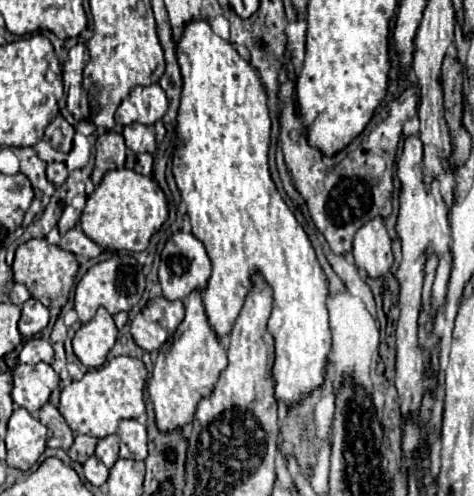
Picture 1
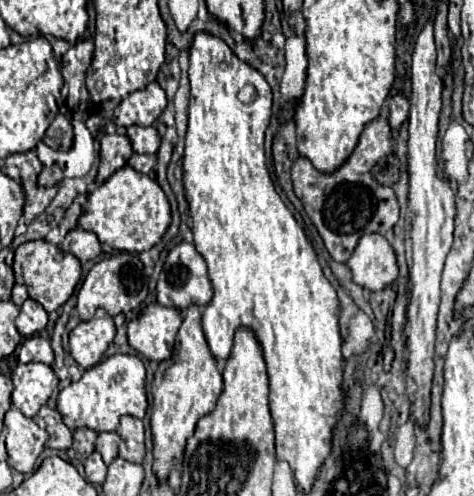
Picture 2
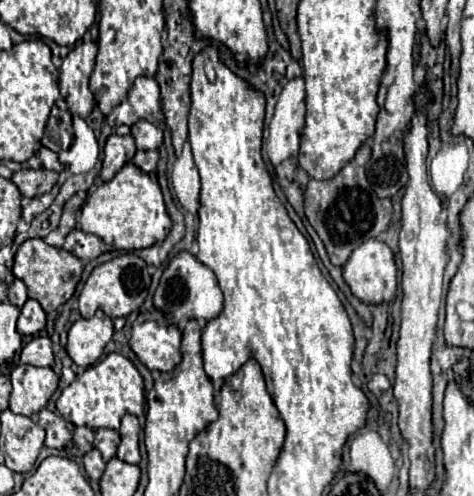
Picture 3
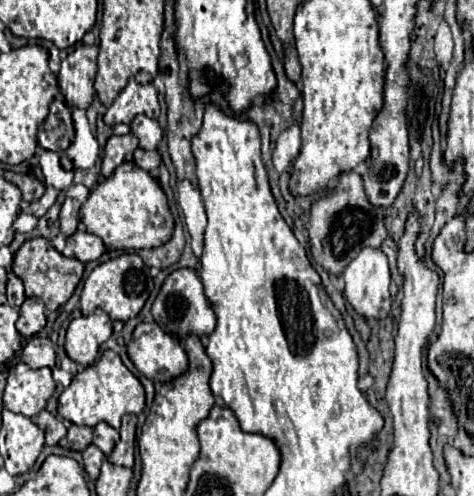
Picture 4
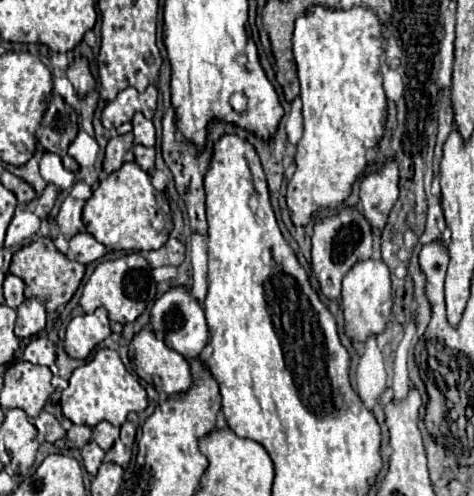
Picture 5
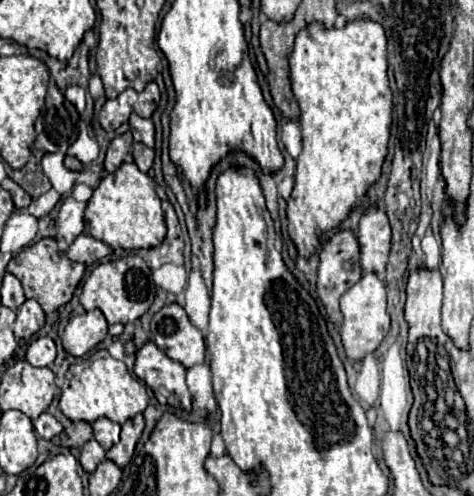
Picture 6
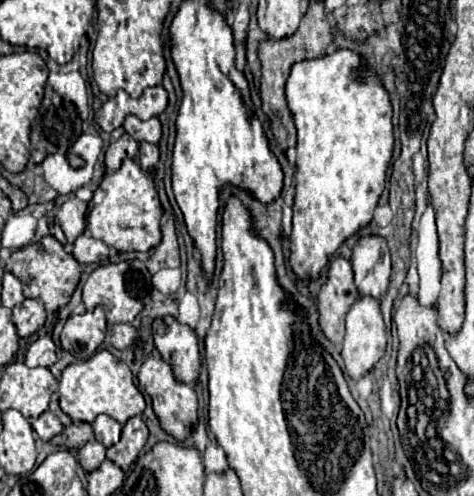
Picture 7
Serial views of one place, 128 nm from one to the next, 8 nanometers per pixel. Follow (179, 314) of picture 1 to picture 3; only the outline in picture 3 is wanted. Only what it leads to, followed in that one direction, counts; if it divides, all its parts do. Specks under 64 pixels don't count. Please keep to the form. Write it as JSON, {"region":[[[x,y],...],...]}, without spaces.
{"region":[[[148,320],[142,324],[134,322],[130,348],[148,370],[170,372],[182,360],[180,338],[182,334],[178,326],[172,326],[166,322],[158,324],[154,320]]]}

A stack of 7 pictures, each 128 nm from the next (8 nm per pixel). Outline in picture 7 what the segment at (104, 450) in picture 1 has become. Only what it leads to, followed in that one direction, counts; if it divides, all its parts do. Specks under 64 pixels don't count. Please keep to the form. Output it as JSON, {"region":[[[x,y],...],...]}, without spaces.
{"region":[[[100,414],[94,422],[92,422],[92,428],[94,428],[94,436],[96,440],[100,440],[106,448],[110,448],[112,444],[116,444],[120,440],[120,422],[116,422],[114,418],[106,416],[106,414]]]}

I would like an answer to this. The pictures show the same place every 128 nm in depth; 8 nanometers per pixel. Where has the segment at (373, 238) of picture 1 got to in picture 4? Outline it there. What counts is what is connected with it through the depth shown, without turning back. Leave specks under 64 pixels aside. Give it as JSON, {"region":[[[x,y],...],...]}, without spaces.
{"region":[[[362,248],[362,252],[346,266],[342,278],[346,284],[346,300],[350,302],[356,314],[366,320],[382,320],[390,314],[390,270],[388,258],[382,250]]]}

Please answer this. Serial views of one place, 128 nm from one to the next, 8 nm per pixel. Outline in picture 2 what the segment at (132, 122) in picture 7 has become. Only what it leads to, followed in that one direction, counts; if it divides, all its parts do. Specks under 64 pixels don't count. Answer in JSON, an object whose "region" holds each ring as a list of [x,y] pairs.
{"region":[[[130,126],[126,136],[130,138],[134,152],[158,152],[160,136],[154,126]]]}

